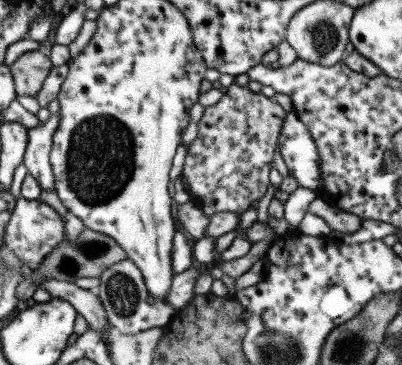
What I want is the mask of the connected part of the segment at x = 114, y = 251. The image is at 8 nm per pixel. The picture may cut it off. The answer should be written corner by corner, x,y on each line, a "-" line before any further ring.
83,228
75,240
65,237
44,259
33,272
25,277
17,287
20,300
27,301
32,298
33,292
37,290
42,282
54,278
63,282
74,283
77,278
97,278
101,276
108,266
117,264
128,258
123,247
110,236

